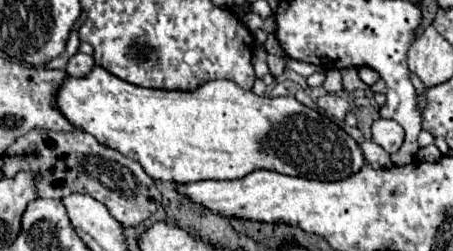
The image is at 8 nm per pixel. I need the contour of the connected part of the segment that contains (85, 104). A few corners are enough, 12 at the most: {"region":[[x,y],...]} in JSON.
{"region":[[66,77],[56,105],[156,181],[364,165],[332,119],[234,81]]}

